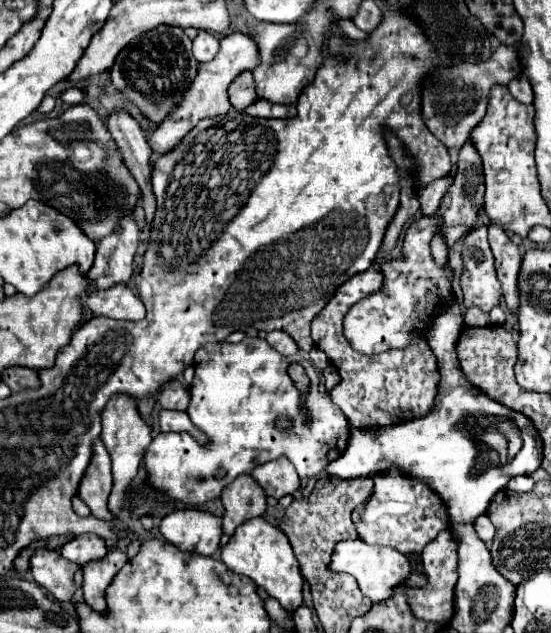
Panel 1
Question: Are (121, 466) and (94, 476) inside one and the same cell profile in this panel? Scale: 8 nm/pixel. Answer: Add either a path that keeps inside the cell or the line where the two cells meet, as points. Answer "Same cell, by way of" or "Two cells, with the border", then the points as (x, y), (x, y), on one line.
Two cells, with the border (100, 437), (110, 453), (111, 471), (113, 474), (113, 488), (108, 500), (108, 508), (112, 511), (112, 514), (117, 515)

